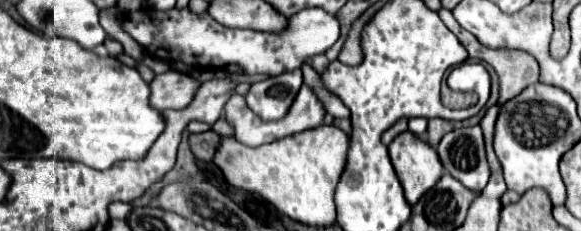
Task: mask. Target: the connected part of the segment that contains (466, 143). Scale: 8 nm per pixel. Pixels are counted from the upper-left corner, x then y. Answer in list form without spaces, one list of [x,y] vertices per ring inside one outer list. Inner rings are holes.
[[[481,127],[453,129],[447,133],[437,153],[443,167],[471,191],[481,191],[489,181],[489,165],[485,157],[485,143]]]

